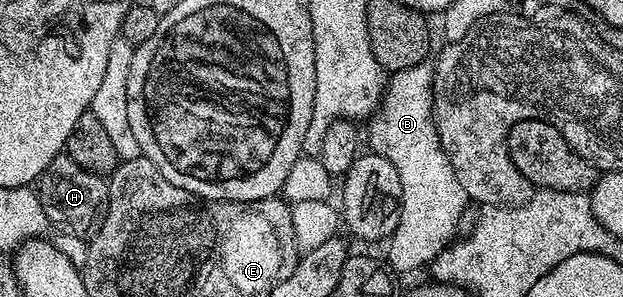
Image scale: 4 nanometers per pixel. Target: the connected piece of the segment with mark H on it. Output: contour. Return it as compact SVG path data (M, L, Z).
M61 154L46 166L35 193L42 202L42 210L46 210L49 225L56 227L64 222L65 229L73 235L92 236L99 231L107 212L108 186L109 181L105 177L86 171L74 162L74 158Z

